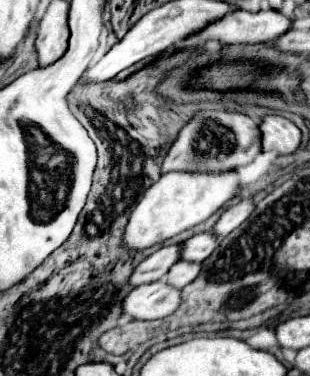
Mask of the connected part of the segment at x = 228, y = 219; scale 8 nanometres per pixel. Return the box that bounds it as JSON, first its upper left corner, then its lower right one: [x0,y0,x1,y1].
[212,200,254,240]

